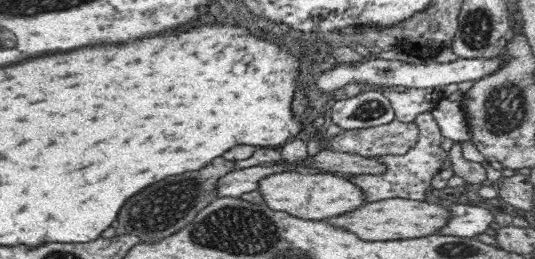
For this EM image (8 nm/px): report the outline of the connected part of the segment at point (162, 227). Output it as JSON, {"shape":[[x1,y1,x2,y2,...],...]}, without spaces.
{"shape":[[215,159,211,165,207,165,207,167,199,169,199,171,183,173,179,177,167,177,167,179,163,179,159,183,153,183,151,187,143,189,141,193,131,197,123,205,117,221,125,229,125,233,137,235,145,243,161,241,161,239,177,233,179,229,183,229,189,221,193,221,193,217,215,201,217,179,223,173,229,173,231,169,233,169,231,161]]}

